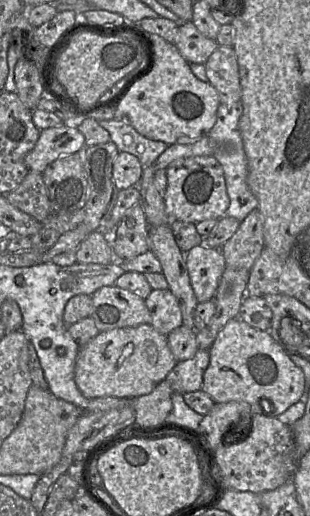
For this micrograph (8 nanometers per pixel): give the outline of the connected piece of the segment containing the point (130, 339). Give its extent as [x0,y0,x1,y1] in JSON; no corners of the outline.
[75,324,176,398]

